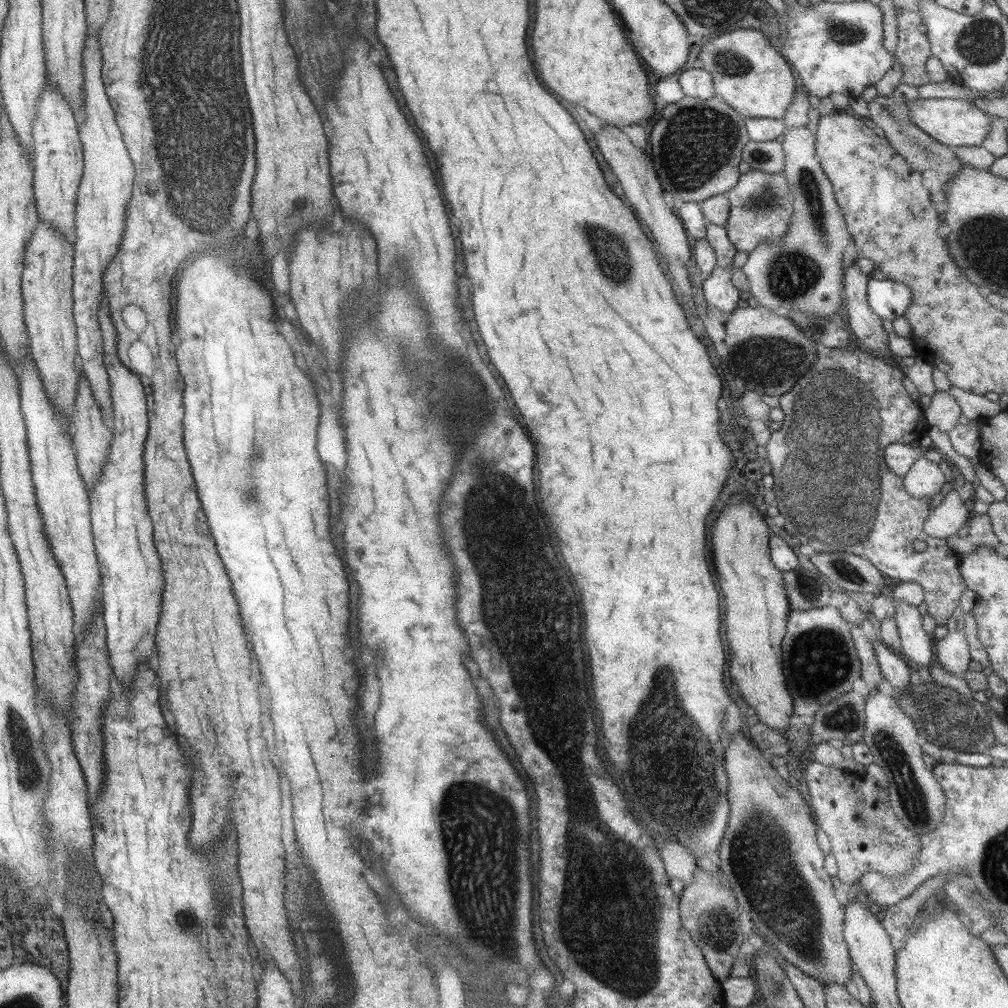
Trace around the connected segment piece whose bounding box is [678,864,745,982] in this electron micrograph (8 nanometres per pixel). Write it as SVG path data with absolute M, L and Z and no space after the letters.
M696 864L691 884L687 884L678 896L678 911L683 928L688 930L692 942L700 948L711 974L719 982L731 976L732 964L739 956L737 951L745 937L739 930L739 908L719 878Z

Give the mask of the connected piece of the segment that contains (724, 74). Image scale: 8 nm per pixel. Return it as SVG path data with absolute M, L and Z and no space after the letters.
M755 26L731 30L703 44L698 55L701 69L712 76L717 97L723 98L745 118L782 119L793 100L792 92L796 86L792 66L769 44L763 32L753 28Z

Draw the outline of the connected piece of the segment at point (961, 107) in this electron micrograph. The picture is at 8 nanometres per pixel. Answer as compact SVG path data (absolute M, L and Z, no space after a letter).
M920 98L907 102L909 123L918 126L933 140L949 147L955 146L979 146L985 135L989 132L992 117L985 113L982 104L967 102L959 98Z

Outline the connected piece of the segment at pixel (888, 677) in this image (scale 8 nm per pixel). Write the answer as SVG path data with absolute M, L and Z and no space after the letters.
M879 640L872 642L874 655L881 670L883 680L891 684L893 691L905 691L909 686L909 668L895 655L891 648L881 644Z

